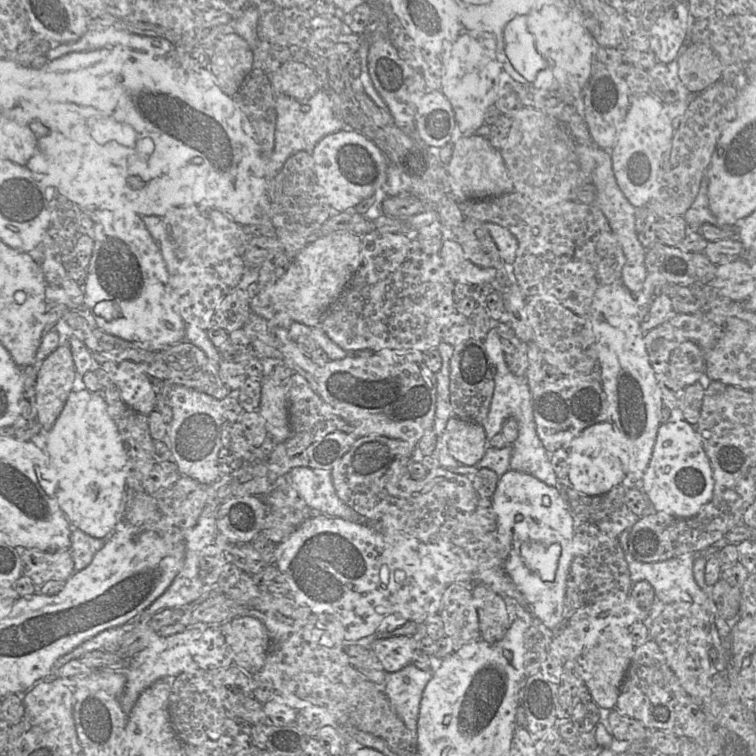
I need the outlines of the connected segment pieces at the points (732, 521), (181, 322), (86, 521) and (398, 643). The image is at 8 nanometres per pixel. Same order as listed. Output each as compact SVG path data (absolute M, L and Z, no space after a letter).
M727 489L714 492L712 499L691 518L679 518L656 511L643 515L630 528L629 552L637 561L652 563L706 549L720 539L726 539L727 533L736 526L744 525L743 515L748 507L734 489Z
M196 205L189 208L179 208L170 211L162 218L162 233L160 242L154 240L149 230L145 226L144 217L137 213L114 213L113 211L99 211L94 213L93 240L94 247L92 257L88 267L88 275L84 284L84 305L89 308L98 327L107 334L121 338L136 344L142 349L149 351L158 351L170 345L179 343L185 339L186 325L198 327L207 331L212 326L212 318L221 300L231 290L238 287L238 284L246 270L246 264L243 256L240 256L237 250L232 247L242 246L245 237L250 235L245 231L240 232L239 228L233 227L236 224L231 218L223 216L223 210L204 210Z
M84 389L71 391L66 404L47 432L47 452L57 469L57 480L52 481L40 474L40 466L35 465L40 485L47 495L54 497L72 528L77 528L94 538L104 538L122 521L126 509L126 464L127 454L121 434L108 412L107 403L100 393Z
M392 636L377 638L371 649L387 673L397 672L412 662L418 648L418 637Z

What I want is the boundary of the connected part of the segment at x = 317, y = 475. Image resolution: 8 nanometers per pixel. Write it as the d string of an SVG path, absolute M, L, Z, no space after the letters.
M295 467L285 475L306 505L316 513L352 521L366 519L345 504L337 495L331 471L309 467Z

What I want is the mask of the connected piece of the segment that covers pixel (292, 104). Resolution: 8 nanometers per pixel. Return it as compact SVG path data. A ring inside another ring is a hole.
M323 89L305 101L277 94L275 143L269 161L269 179L276 177L292 154L302 150L311 153L320 139L344 128L345 123L333 113L330 97Z

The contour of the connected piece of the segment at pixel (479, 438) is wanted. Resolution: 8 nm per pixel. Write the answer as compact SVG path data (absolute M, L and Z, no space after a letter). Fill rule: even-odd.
M457 416L446 425L446 441L451 456L465 466L476 465L489 447L483 425Z

